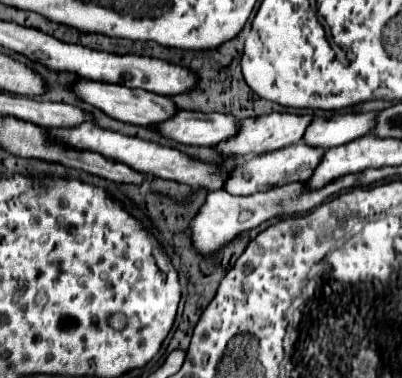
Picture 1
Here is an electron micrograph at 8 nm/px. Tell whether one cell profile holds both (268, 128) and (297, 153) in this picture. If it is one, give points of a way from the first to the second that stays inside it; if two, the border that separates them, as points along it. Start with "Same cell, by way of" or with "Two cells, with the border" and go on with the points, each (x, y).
Two cells, with the border (238, 161), (246, 159), (248, 156), (274, 152), (274, 150), (284, 148), (284, 146), (299, 144), (302, 141)

